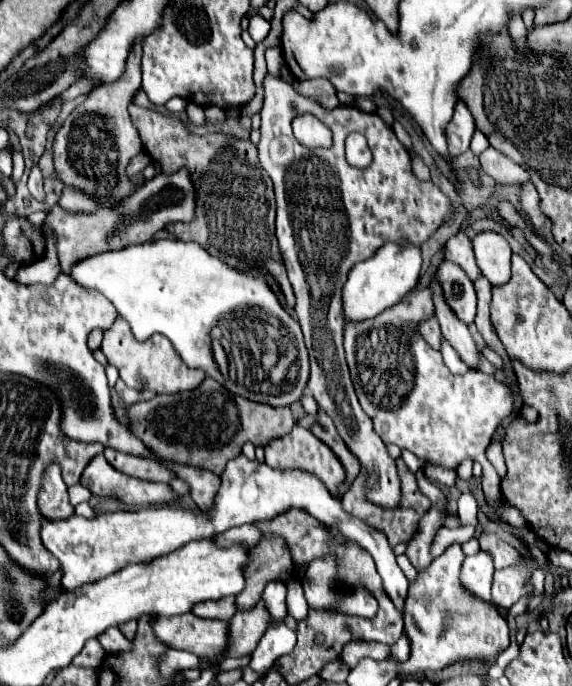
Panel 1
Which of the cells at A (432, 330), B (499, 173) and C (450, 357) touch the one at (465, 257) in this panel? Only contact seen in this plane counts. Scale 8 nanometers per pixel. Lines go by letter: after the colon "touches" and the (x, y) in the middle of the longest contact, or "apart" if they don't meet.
A: apart
B: apart
C: apart

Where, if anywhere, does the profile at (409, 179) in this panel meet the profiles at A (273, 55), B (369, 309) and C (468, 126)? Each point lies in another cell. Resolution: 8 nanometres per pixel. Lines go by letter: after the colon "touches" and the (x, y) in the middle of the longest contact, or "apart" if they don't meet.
A: touches (273, 74)
B: touches (365, 260)
C: apart

